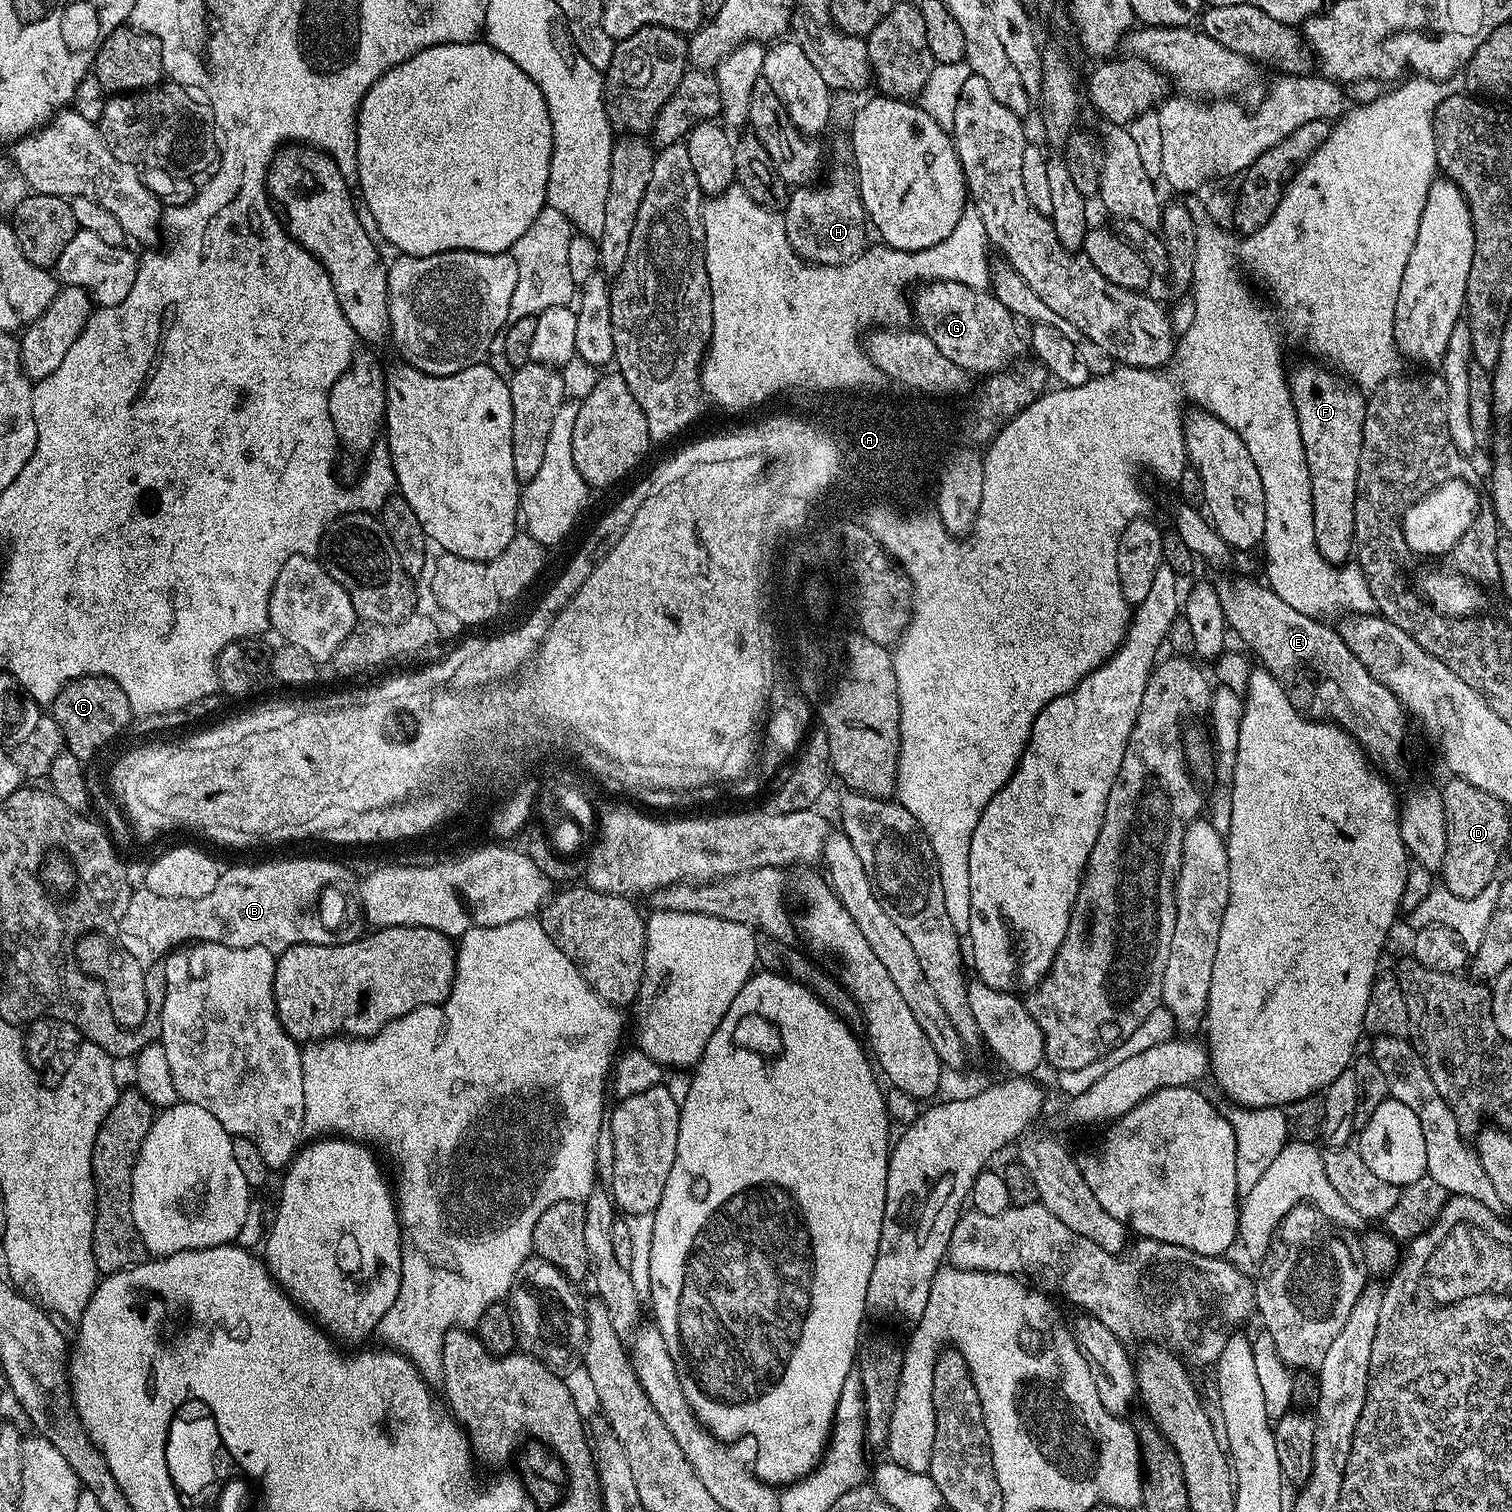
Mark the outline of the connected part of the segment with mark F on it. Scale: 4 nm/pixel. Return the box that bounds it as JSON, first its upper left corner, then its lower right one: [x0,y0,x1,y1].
[1288,363,1366,565]

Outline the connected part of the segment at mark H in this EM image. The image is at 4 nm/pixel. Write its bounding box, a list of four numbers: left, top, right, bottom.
[782,167,870,264]

